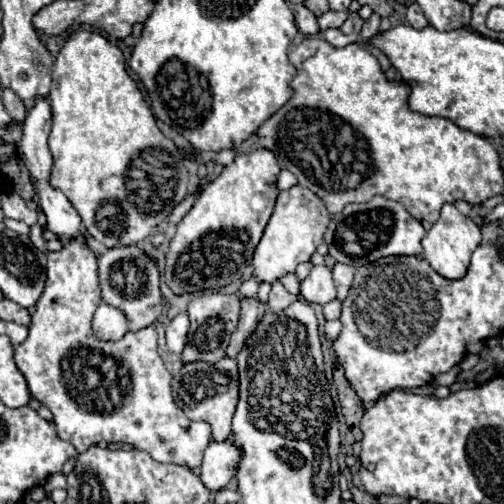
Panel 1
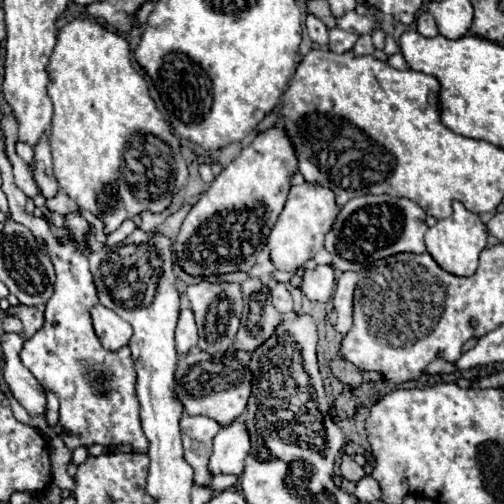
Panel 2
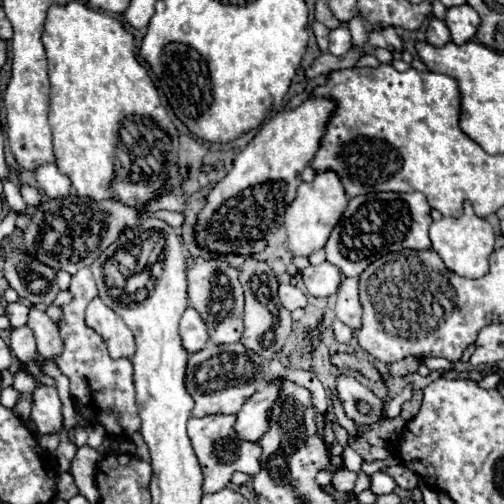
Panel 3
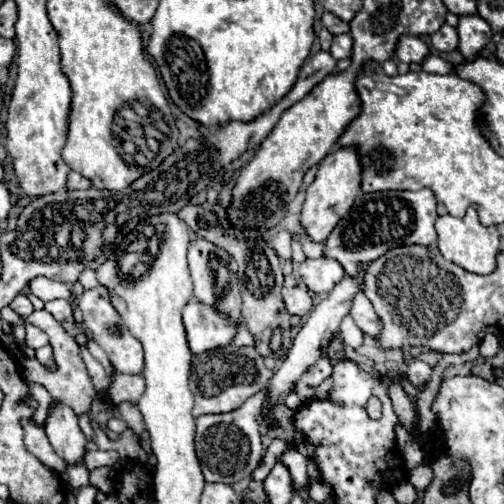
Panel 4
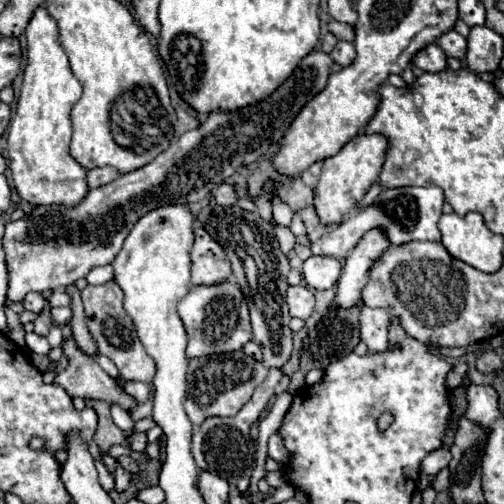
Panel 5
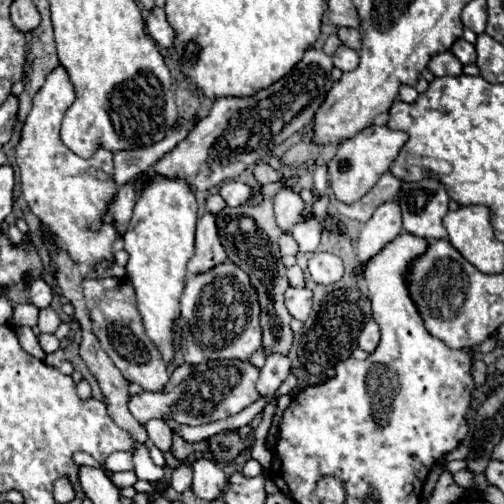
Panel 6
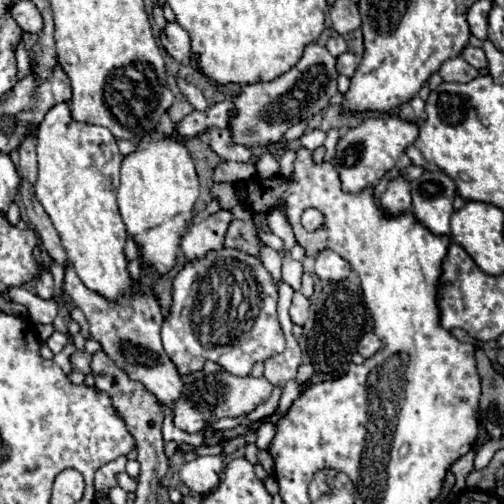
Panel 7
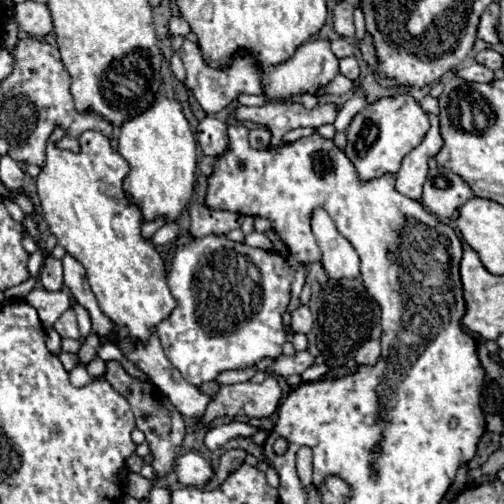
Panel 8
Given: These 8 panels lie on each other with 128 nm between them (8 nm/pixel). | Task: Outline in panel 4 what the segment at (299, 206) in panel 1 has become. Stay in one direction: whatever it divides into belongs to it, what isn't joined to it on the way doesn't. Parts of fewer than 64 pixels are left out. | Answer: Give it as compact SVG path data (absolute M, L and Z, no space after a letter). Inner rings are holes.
M332 150L318 166L318 174L312 184L306 188L306 198L300 212L300 226L304 230L304 236L312 242L326 242L332 228L340 222L340 218L346 216L348 208L356 200L360 192L360 162L356 160L356 152L336 152Z

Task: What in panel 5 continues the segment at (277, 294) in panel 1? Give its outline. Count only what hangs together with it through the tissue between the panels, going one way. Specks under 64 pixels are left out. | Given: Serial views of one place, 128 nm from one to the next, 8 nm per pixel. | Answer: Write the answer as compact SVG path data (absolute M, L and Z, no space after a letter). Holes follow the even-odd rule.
M304 284L288 286L286 302L290 306L290 316L302 318L302 320L306 320L314 310L314 294Z

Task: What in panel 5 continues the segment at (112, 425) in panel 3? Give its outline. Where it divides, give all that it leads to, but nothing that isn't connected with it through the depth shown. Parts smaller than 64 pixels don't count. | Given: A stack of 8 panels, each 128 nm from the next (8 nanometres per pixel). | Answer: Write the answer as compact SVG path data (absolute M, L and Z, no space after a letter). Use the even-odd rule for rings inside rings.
M102 266L102 268L92 268L92 270L88 272L88 276L86 276L88 284L94 284L94 286L98 286L98 284L106 284L108 280L112 279L113 279L112 266ZM126 382L124 392L132 396L136 402L146 402L150 398L150 384L146 382Z

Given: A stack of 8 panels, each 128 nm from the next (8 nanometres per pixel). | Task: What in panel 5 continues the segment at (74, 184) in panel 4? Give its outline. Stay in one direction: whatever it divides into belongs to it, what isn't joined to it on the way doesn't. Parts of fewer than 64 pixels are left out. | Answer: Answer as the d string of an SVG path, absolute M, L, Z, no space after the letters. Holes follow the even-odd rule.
M94 168L94 170L88 170L86 172L86 186L88 188L98 188L102 184L108 184L112 182L116 176L116 172L112 172L112 168Z

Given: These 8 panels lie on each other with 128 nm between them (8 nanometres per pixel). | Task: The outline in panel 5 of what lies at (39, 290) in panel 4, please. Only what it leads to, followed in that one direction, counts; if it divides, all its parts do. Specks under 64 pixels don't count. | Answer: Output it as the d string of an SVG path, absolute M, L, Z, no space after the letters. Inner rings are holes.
M52 290L46 296L46 302L50 306L70 306L70 294L68 294L68 290Z

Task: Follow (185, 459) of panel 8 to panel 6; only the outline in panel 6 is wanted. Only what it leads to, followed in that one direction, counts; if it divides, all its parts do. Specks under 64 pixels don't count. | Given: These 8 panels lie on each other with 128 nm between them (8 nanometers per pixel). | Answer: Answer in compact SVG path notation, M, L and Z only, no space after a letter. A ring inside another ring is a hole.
M200 458L192 464L194 468L194 480L192 480L192 492L202 498L202 500L216 500L218 496L222 496L222 492L228 486L228 480L224 476L224 472L220 468L216 468L216 464L212 464L206 458Z

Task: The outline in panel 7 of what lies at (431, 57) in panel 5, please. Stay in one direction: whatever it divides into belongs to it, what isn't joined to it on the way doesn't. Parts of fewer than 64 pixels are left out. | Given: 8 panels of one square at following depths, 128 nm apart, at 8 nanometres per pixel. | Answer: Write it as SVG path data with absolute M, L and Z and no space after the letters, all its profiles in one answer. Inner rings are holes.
M460 56L446 60L438 72L446 82L468 82L478 76L478 70L464 62Z

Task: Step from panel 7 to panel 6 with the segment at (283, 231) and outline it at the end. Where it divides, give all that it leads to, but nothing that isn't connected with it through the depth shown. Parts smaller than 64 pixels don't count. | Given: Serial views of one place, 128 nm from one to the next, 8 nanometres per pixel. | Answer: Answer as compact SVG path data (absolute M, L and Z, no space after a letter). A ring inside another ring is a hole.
M282 190L274 198L274 214L282 230L292 230L304 214L304 202L300 196L296 196L296 192Z

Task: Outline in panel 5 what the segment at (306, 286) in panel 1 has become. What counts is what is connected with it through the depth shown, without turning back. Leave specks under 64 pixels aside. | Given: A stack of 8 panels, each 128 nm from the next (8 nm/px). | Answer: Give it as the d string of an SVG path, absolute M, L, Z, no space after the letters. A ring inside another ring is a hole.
M310 256L308 260L304 260L302 276L304 276L304 280L306 280L306 284L310 288L328 290L340 278L340 270L342 270L342 264L336 258L330 258L330 256Z

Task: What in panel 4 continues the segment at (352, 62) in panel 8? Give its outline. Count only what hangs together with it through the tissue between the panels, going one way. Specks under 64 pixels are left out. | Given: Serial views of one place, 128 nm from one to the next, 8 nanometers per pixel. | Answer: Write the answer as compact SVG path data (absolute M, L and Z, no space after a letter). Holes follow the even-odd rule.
M338 34L338 36L334 36L330 54L332 54L336 60L348 58L348 56L352 54L352 36L350 36L350 34Z

